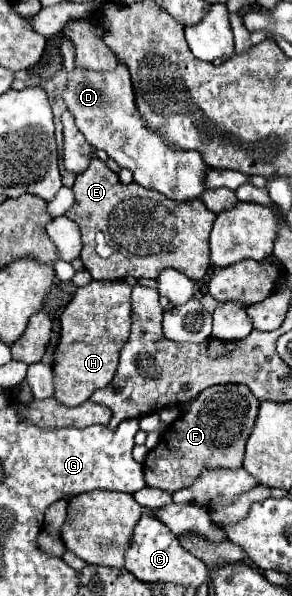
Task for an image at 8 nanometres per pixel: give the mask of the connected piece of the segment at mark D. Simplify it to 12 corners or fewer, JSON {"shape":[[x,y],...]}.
{"shape":[[128,68],[74,70],[64,102],[88,144],[172,200],[208,166],[136,116]]}

